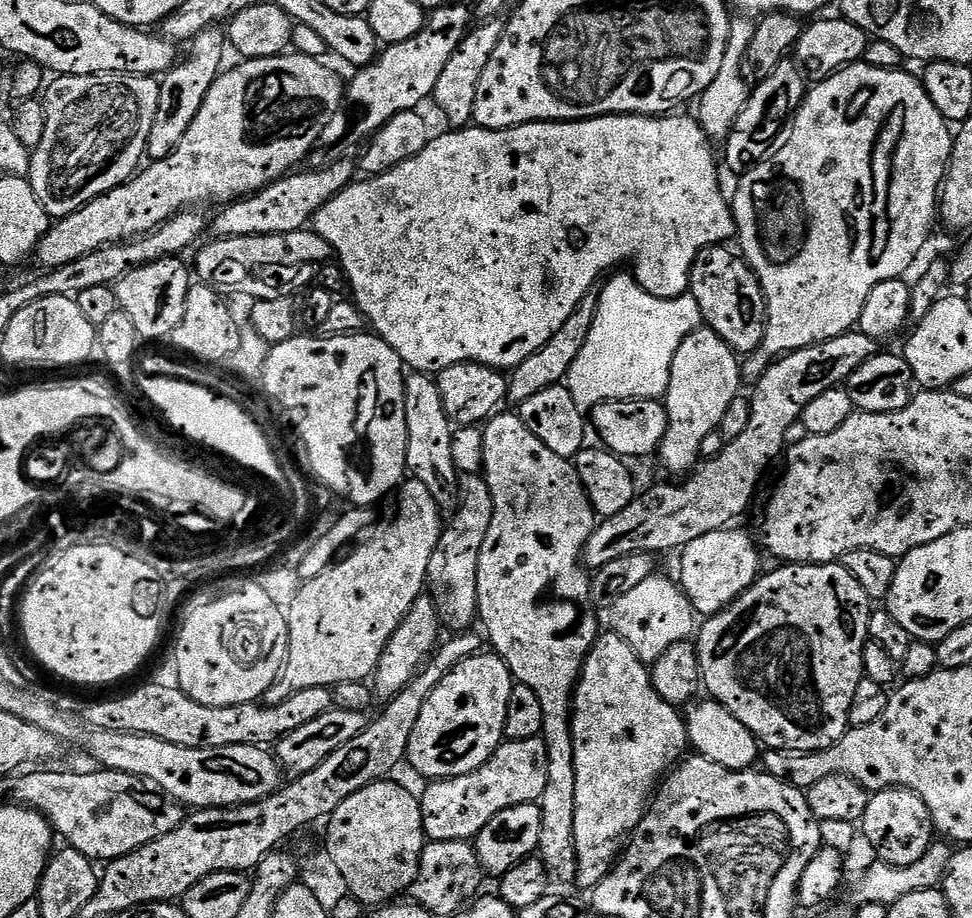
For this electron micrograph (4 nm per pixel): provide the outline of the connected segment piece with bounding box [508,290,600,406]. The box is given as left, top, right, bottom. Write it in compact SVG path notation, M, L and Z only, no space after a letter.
M593 290L586 293L576 308L576 312L570 314L570 318L566 318L566 322L562 322L562 330L558 330L558 334L554 334L554 338L550 338L550 342L546 342L546 346L542 346L537 352L530 354L530 358L526 358L526 362L511 369L508 376L508 400L511 403L514 402L513 405L522 405L526 402L526 398L534 398L534 394L542 394L542 390L555 384L564 384L567 381L570 366L574 366L574 358L578 358L582 346L586 346L586 338L590 338L590 326L594 326L599 300L599 291Z

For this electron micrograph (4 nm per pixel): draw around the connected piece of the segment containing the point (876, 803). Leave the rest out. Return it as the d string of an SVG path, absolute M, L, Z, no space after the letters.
M884 788L881 792L873 792L869 795L862 821L862 836L876 851L874 856L877 861L896 868L911 866L923 858L934 841L930 810L926 802L922 802L922 798L909 788Z

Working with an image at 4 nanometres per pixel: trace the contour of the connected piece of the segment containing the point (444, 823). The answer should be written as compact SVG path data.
M535 736L501 743L495 754L470 774L431 781L424 796L419 797L425 837L429 841L471 841L494 814L502 814L510 806L537 803L542 798L542 790L546 790L549 767L546 742Z

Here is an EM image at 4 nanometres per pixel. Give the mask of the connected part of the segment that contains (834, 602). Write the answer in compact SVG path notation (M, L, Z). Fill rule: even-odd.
M843 563L834 564L790 564L776 566L773 572L766 571L737 597L732 604L724 608L716 616L707 617L698 628L698 637L700 641L695 641L696 657L700 659L700 678L703 687L708 688L707 695L716 703L720 704L742 726L746 726L756 735L757 741L765 749L775 750L777 752L817 752L826 750L834 746L849 730L848 715L850 714L850 702L854 702L854 690L858 690L858 682L865 679L864 672L864 644L869 643L868 638L868 618L872 615L874 608L870 603L866 590L858 586L858 578L846 570Z

